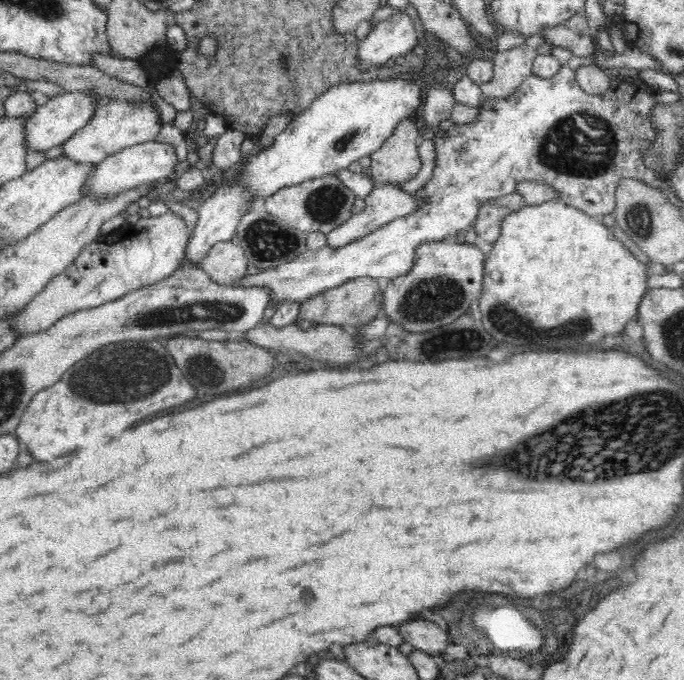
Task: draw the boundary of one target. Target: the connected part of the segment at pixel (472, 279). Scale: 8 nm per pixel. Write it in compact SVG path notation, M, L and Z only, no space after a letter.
M451 239L420 244L416 246L414 255L414 265L411 266L410 272L394 277L384 288L384 314L394 322L400 322L407 333L428 332L438 326L452 324L470 310L470 304L478 300L482 292L483 262L486 261L486 254L475 244L456 243Z

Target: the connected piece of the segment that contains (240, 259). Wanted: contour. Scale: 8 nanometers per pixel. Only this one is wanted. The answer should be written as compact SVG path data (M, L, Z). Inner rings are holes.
M232 240L216 242L201 268L218 284L234 286L246 276L248 264L244 249Z

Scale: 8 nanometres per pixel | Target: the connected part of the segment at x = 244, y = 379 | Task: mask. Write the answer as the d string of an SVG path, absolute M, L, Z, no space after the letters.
M173 336L167 338L165 347L182 370L188 382L198 394L224 394L234 388L252 384L253 380L264 380L272 372L274 350L259 347L240 336L231 336L227 341L206 341L200 337Z

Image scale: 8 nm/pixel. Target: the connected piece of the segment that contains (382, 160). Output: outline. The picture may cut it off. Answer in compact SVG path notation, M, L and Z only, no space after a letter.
M409 119L402 120L392 136L370 157L370 176L376 184L399 184L412 180L422 166L416 124Z

